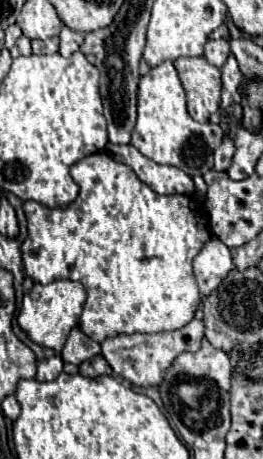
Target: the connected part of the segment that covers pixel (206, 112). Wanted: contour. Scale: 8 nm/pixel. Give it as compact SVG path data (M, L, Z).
M203 56L177 58L175 62L181 84L187 92L187 110L193 120L207 122L219 110L221 70L211 66Z

